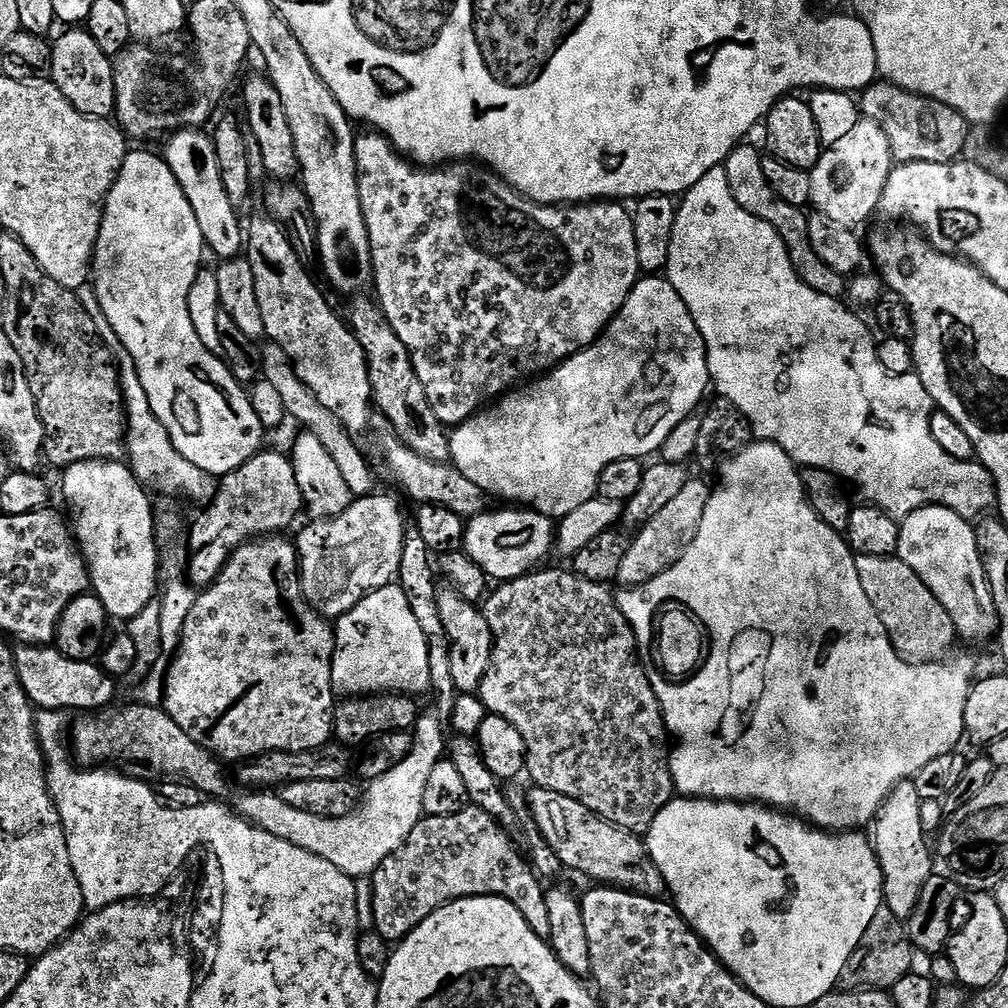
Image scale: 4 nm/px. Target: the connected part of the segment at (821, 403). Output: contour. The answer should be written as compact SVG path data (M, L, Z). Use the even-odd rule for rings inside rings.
M724 167L710 170L689 192L683 193L676 210L676 221L670 238L666 278L672 283L674 290L678 290L682 302L686 302L686 310L690 310L700 331L700 336L704 340L708 355L708 379L711 387L717 388L720 391L717 393L723 399L731 402L747 418L756 440L768 440L772 444L777 444L779 448L786 450L786 454L798 466L821 468L827 472L833 472L853 489L856 487L864 495L863 499L867 503L881 508L886 514L893 516L897 522L904 521L912 511L928 504L941 504L942 507L956 511L962 518L971 522L983 517L989 511L987 508L995 509L997 507L996 483L992 481L992 475L984 469L983 464L949 462L949 456L935 442L930 430L934 405L926 386L920 381L920 377L916 375L915 371L901 376L891 376L882 366L882 362L878 362L874 340L863 336L860 332L852 333L852 328L856 328L860 324L859 318L851 312L853 309L837 297L820 296L818 290L810 290L810 286L806 286L806 282L802 282L802 278L798 278L778 230L774 230L774 226L770 226L770 222L762 222L762 218L754 218L754 214L742 210L742 206L738 206L738 202L734 202L734 198L730 194L730 182L726 182Z

